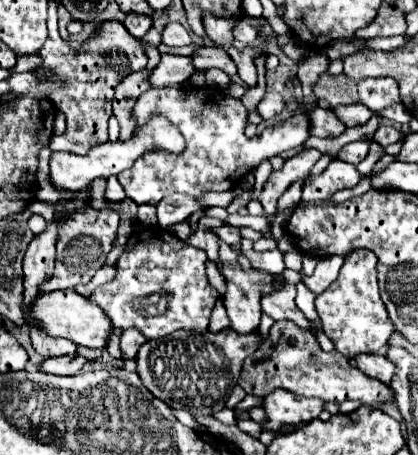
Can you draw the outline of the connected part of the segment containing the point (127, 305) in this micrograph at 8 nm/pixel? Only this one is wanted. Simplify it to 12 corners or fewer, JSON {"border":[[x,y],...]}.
{"border":[[131,234],[89,298],[115,332],[205,334],[219,298],[203,250]]}

